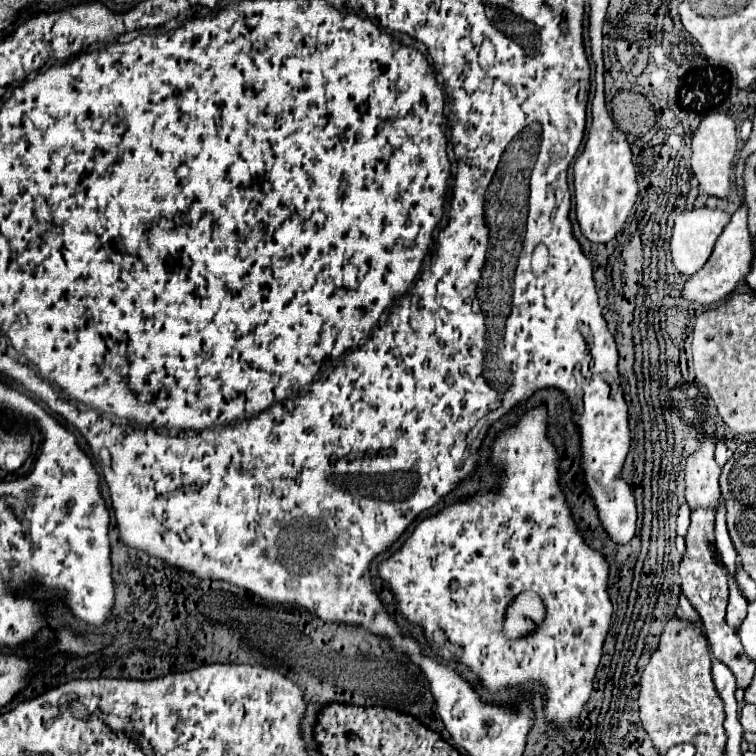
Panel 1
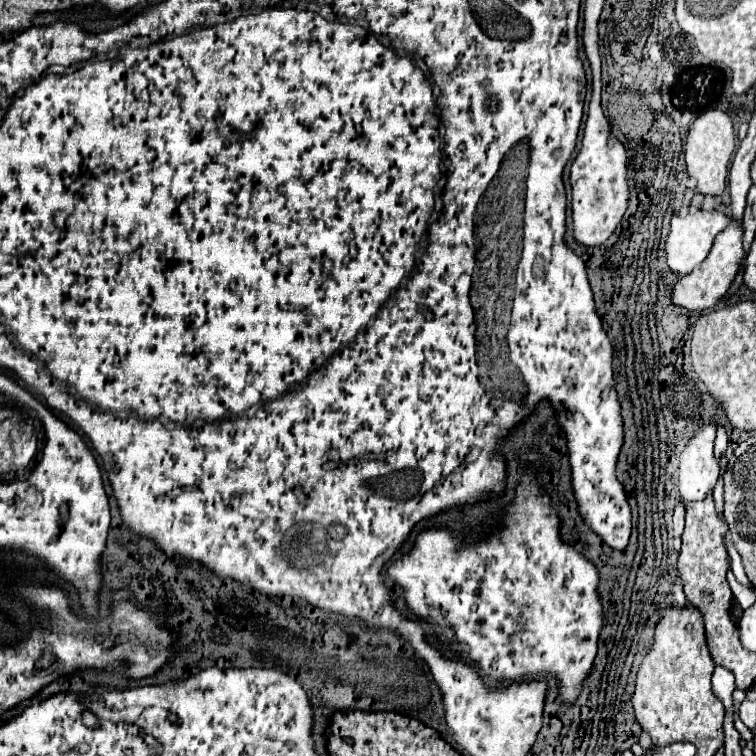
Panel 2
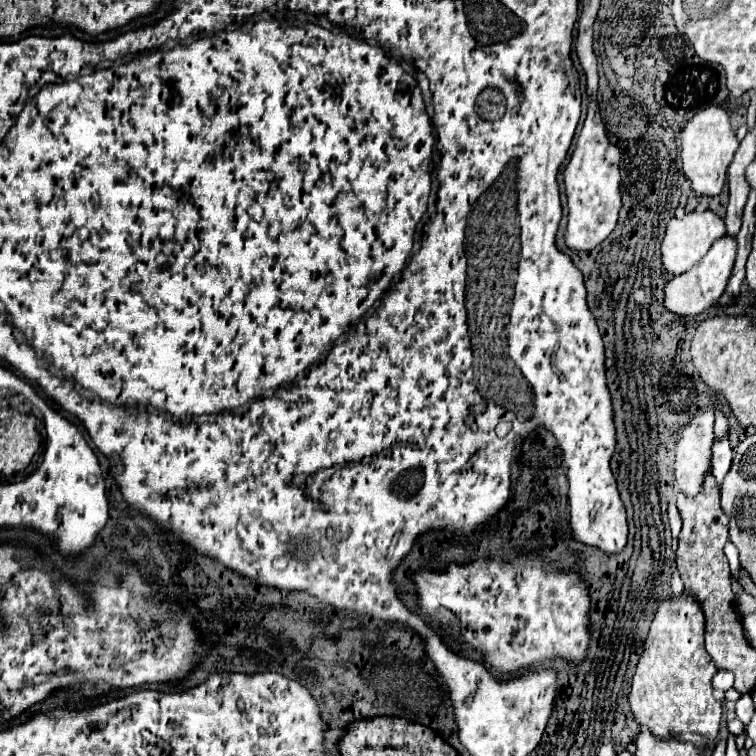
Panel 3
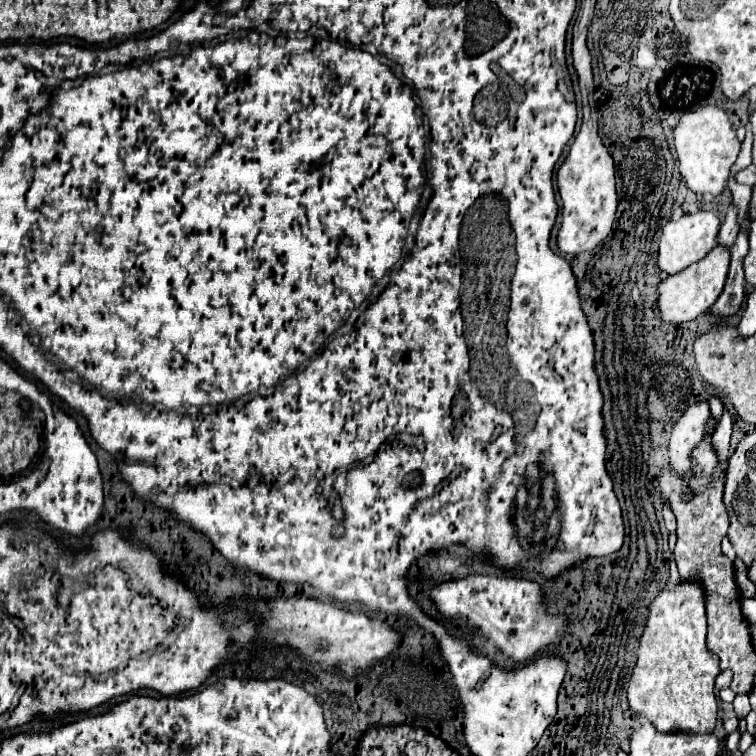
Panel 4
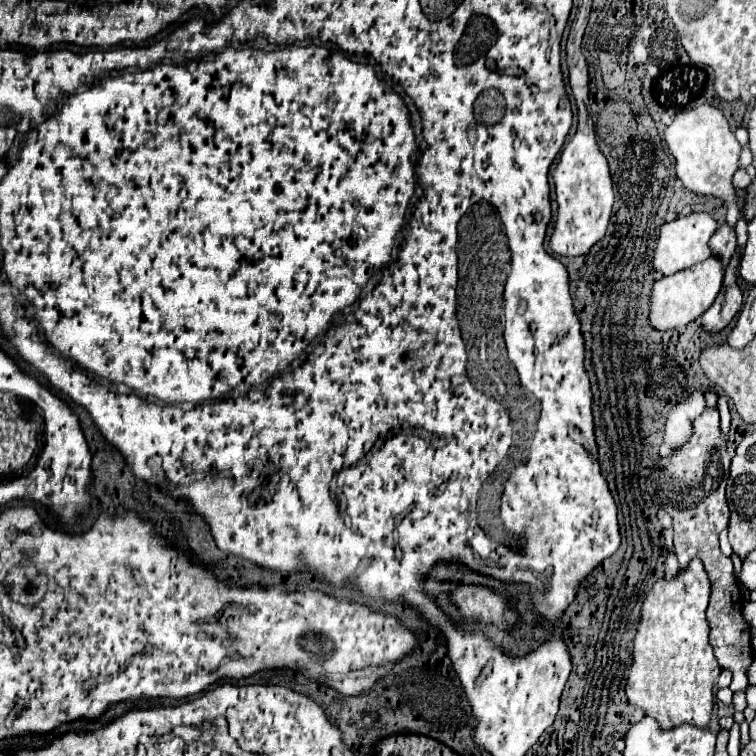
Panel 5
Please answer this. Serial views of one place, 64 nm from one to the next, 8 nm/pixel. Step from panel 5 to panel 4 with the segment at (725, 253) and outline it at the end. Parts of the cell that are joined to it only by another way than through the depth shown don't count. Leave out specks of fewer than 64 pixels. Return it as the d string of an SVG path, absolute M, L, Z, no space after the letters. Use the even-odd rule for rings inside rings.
M732 202L730 208L728 208L728 214L726 214L724 222L722 222L722 228L720 228L720 244L732 246L734 240L736 240L736 236L738 236L738 232L740 232L740 224L738 224L738 208L736 208L734 202Z

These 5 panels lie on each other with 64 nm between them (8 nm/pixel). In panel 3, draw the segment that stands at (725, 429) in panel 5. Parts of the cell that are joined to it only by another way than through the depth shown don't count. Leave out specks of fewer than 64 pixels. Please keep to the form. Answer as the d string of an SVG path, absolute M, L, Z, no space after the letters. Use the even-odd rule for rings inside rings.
M728 438L724 440L714 440L714 446L712 446L712 474L716 476L716 484L721 487L721 484L730 468L730 462L732 462L732 448L728 444Z

